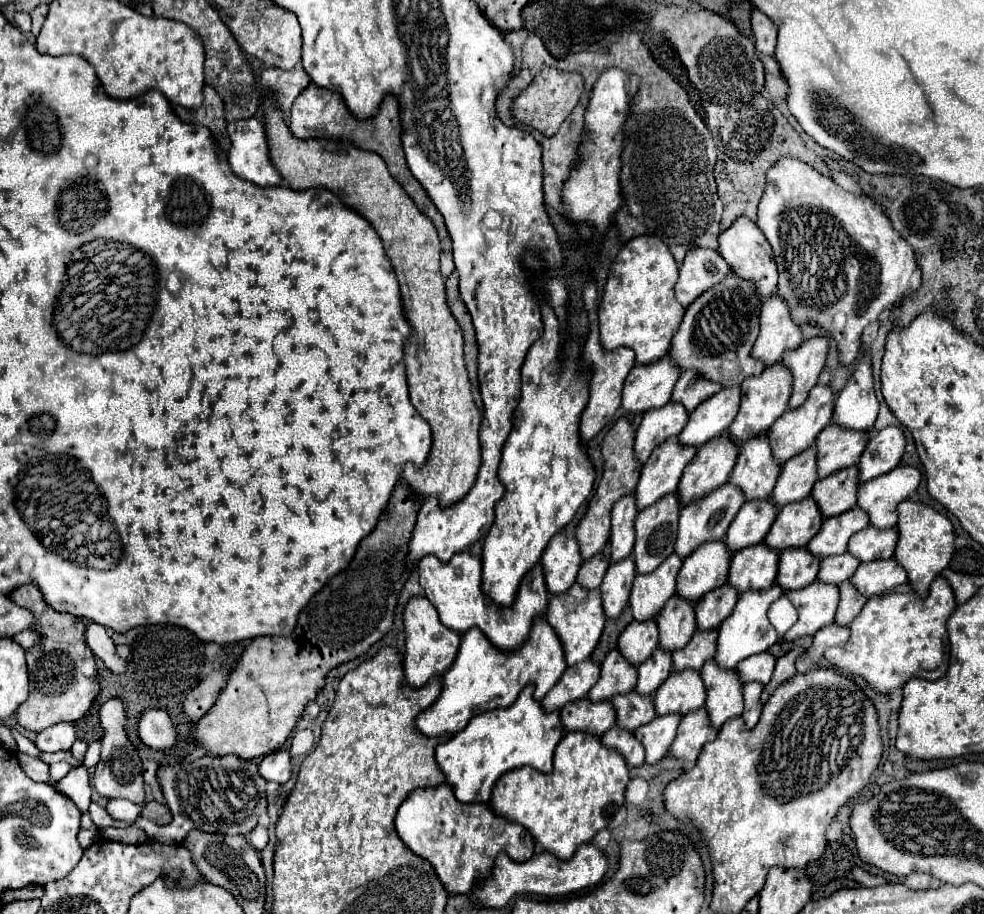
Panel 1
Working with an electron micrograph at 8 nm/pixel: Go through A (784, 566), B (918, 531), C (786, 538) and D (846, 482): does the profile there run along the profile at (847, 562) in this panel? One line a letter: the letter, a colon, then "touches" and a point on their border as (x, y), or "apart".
A: touches (818, 569)
B: apart
C: apart
D: apart

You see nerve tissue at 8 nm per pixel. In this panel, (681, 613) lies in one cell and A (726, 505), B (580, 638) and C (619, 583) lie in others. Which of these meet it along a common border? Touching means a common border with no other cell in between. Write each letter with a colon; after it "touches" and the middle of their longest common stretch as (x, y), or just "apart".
A: apart
B: apart
C: apart

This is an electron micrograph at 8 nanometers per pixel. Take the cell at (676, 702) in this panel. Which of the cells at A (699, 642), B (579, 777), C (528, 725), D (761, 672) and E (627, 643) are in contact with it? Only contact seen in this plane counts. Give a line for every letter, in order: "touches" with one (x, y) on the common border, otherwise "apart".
A: touches (686, 670)
B: apart
C: apart
D: apart
E: apart

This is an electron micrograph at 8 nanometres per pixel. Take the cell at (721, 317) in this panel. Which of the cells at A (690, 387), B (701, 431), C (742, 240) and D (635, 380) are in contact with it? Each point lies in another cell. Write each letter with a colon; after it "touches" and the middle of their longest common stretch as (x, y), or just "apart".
A: touches (703, 378)
B: touches (731, 386)
C: touches (747, 281)
D: touches (673, 364)

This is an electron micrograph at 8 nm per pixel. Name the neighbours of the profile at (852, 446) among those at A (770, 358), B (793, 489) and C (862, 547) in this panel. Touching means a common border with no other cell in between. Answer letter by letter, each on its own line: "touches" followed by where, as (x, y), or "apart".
A: apart
B: touches (814, 463)
C: apart

